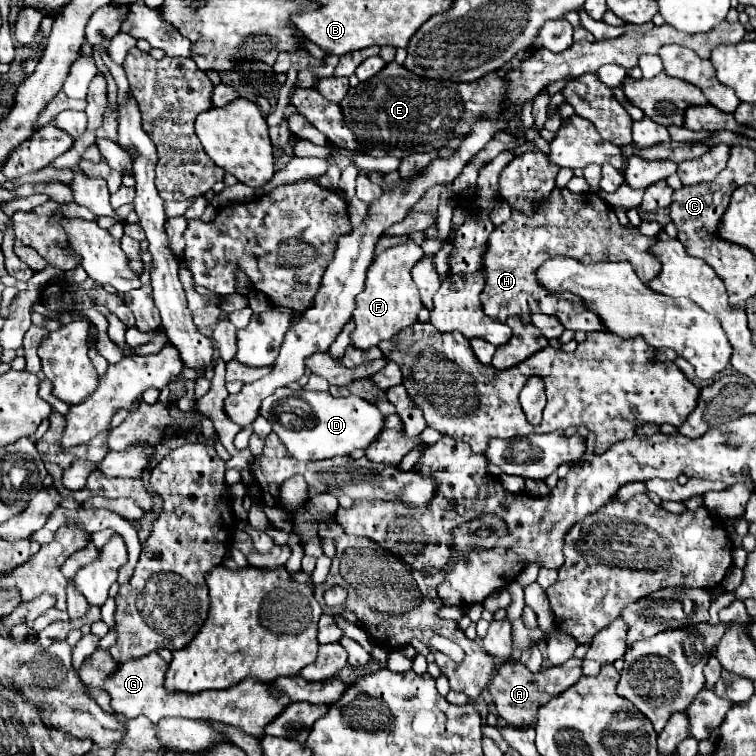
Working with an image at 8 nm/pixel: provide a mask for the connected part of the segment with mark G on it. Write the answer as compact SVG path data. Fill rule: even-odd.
M156 652L146 654L142 658L134 658L130 662L120 664L104 682L104 690L110 696L110 706L114 712L124 714L126 718L136 718L144 714L154 724L162 718L178 716L178 718L198 718L198 720L216 720L224 724L232 724L242 728L248 734L262 736L262 728L272 722L288 702L288 698L268 692L264 682L256 682L256 678L246 678L238 686L226 690L210 690L198 694L182 694L182 692L166 692L164 690L164 672L168 670L168 662L164 662Z

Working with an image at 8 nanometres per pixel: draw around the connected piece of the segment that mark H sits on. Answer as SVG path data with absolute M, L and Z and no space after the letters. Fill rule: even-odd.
M554 188L550 198L536 210L534 218L526 218L520 212L512 210L512 218L498 226L488 240L488 248L482 260L482 272L486 274L486 286L480 294L484 314L492 320L506 322L508 316L522 316L544 312L560 318L564 328L594 332L604 330L598 316L584 308L574 294L548 294L536 280L536 268L554 258L570 256L580 262L620 262L628 260L634 268L654 268L650 274L660 272L660 262L648 252L654 244L652 238L642 236L634 226L620 226L614 210L598 194L572 194L568 188ZM556 214L556 218L554 218Z

